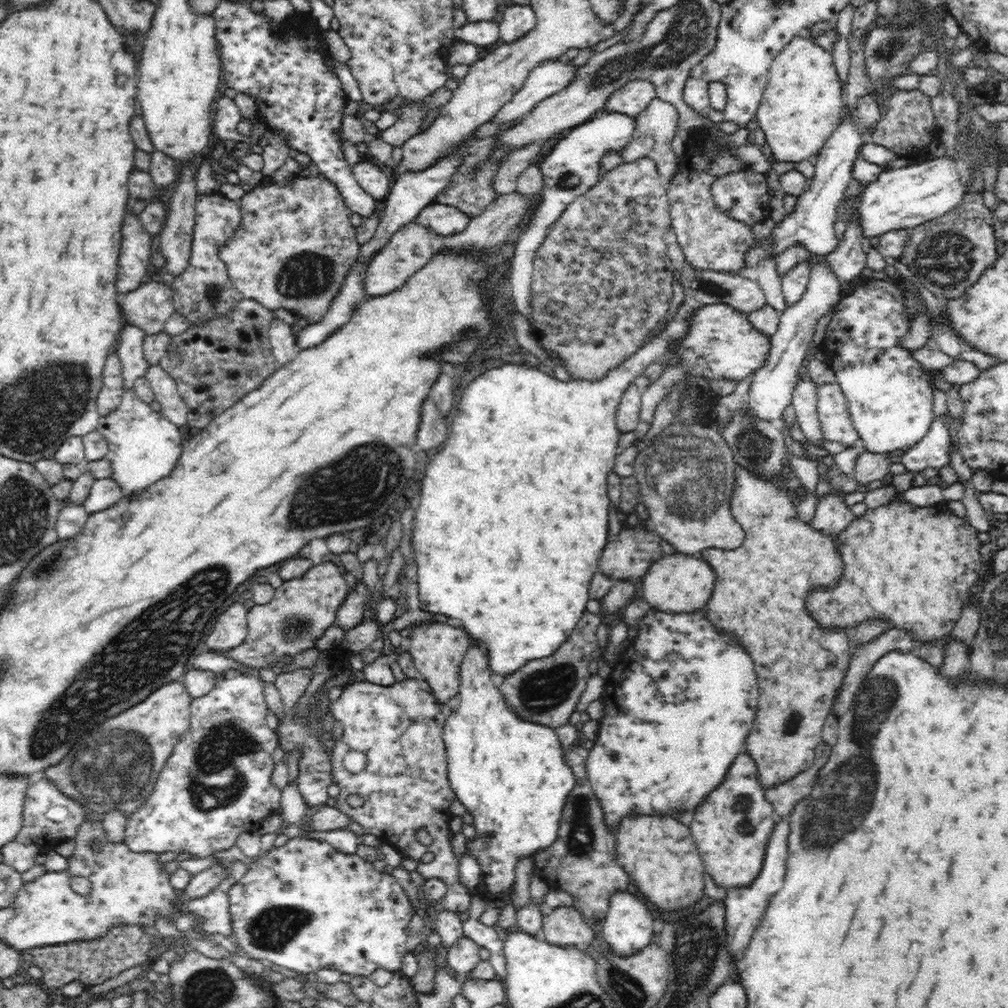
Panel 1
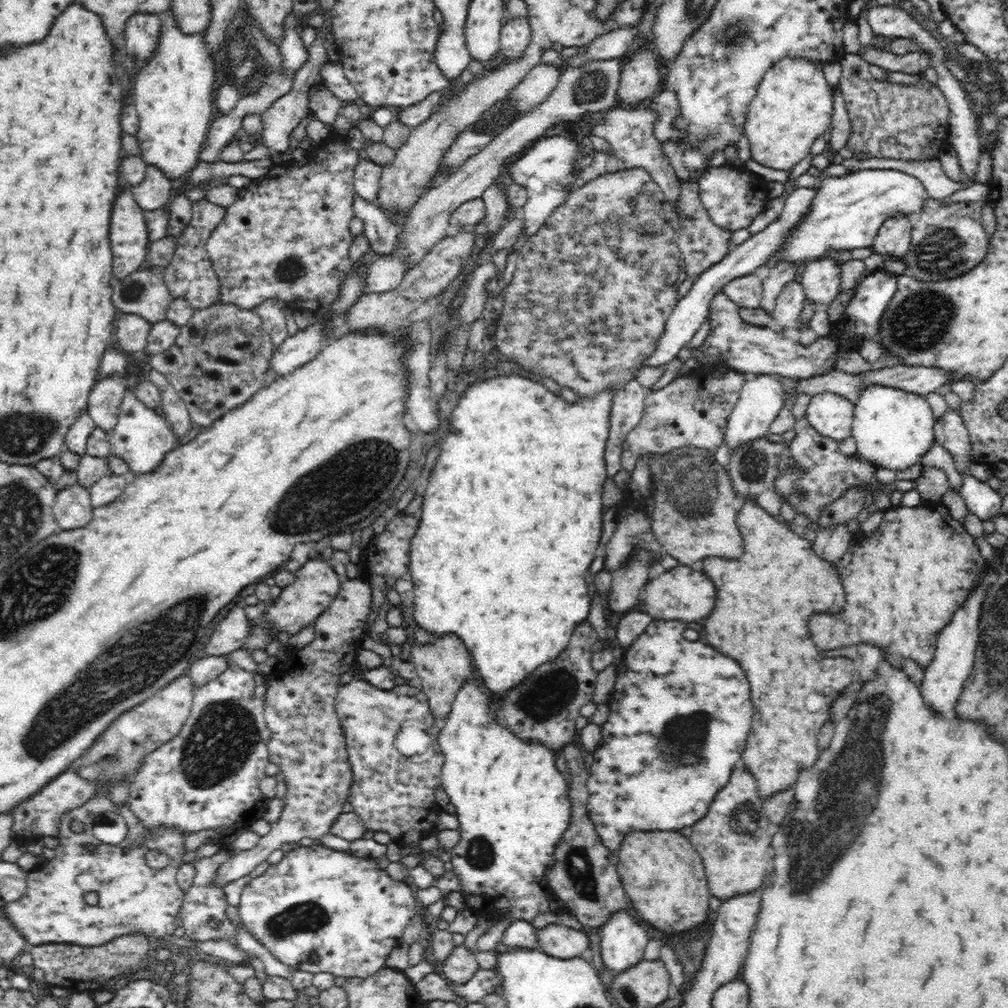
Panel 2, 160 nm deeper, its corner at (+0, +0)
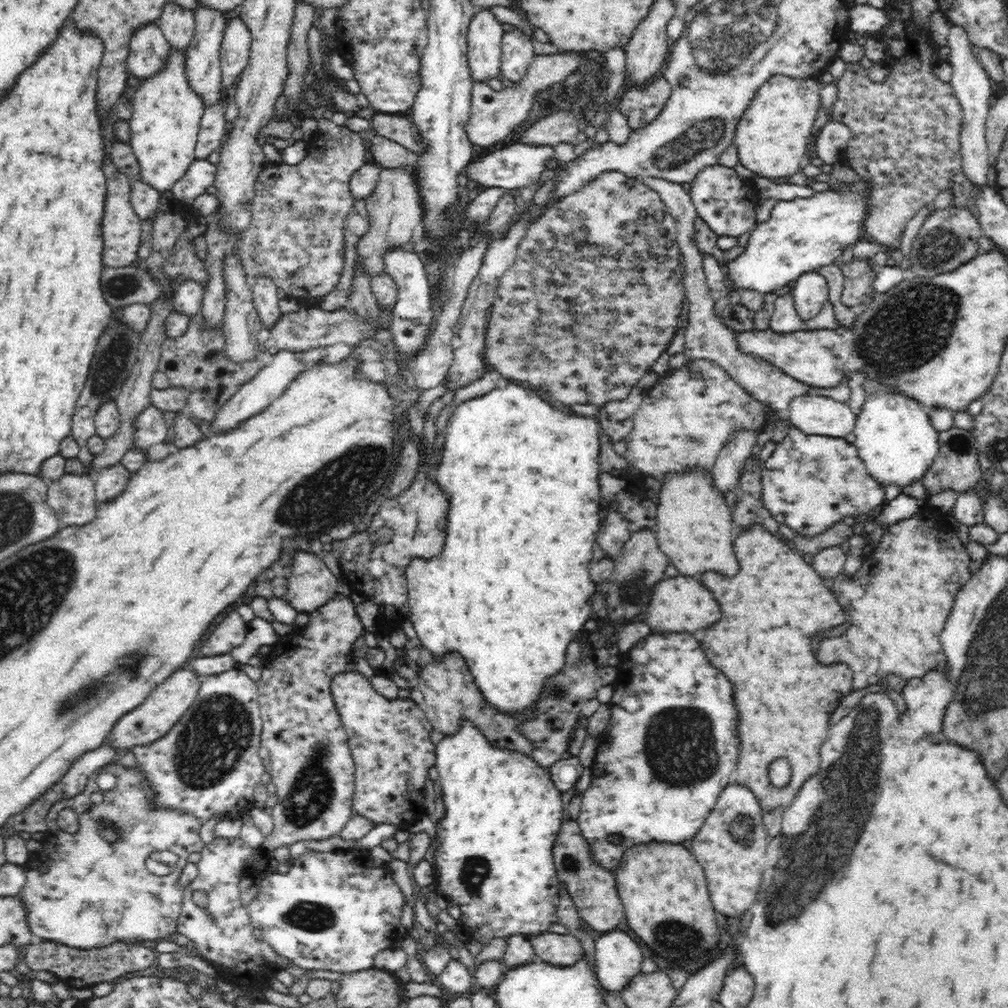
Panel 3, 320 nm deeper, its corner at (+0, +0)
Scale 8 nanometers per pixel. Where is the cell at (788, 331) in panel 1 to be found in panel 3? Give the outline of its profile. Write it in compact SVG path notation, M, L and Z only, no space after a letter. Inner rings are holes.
M748 429L735 431L728 442L722 446L715 465L710 470L716 490L724 493L730 489L737 490L738 484L740 484L740 470L750 457L758 434L760 432L748 431Z

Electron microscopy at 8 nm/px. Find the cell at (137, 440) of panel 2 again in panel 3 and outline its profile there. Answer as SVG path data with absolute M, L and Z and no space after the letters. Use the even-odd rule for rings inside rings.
M150 405L138 414L135 428L134 449L148 454L152 446L170 441L171 428L166 424L164 412Z

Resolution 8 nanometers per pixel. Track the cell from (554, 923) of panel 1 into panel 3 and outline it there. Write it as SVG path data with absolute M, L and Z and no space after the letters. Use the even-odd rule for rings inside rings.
M540 932L531 936L529 941L538 960L548 964L570 966L582 958L582 943L572 934Z

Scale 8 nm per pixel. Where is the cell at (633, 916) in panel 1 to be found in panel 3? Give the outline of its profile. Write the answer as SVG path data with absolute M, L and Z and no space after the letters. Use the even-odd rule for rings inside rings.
M618 929L599 934L595 940L594 964L595 978L599 980L599 986L607 992L620 992L626 988L628 982L641 974L640 968L644 962L642 948L638 942L631 938L626 932Z

